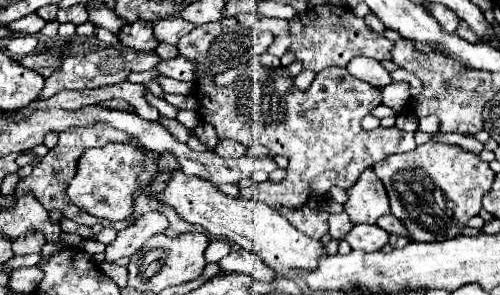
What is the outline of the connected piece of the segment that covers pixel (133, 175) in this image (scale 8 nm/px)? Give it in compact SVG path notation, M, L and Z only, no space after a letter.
M108 143L104 147L86 149L76 165L76 175L68 185L68 197L74 201L76 207L82 211L88 211L90 215L108 219L108 221L124 221L132 219L134 213L134 201L136 193L144 193L152 197L150 185L160 177L160 169L154 173L152 181L146 187L140 187L138 177L144 171L144 165L148 161L148 149L132 145L132 143Z

